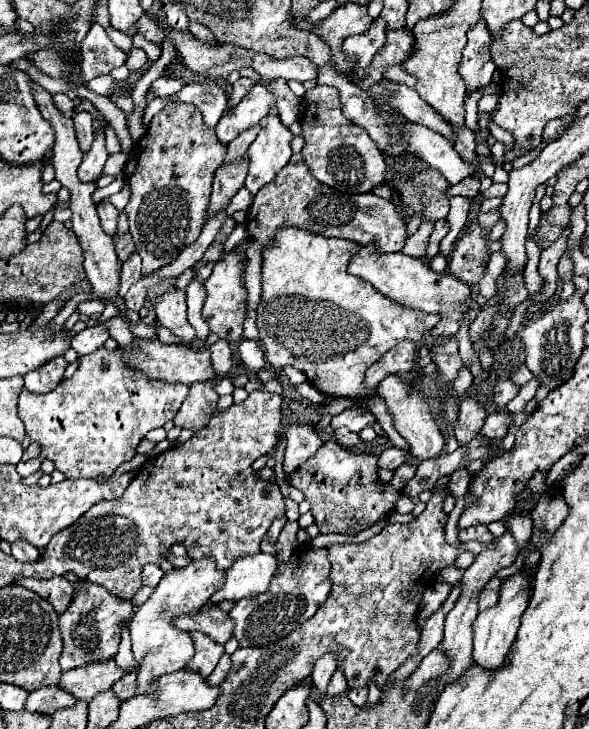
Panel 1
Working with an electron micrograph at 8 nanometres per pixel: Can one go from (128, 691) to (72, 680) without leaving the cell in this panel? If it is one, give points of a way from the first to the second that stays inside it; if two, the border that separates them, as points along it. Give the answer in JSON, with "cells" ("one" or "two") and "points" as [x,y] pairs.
{"cells":"two","points":[[110,690],[110,688],[113,686],[113,683],[115,683],[115,681],[118,681],[124,674],[126,674],[126,672]]}

